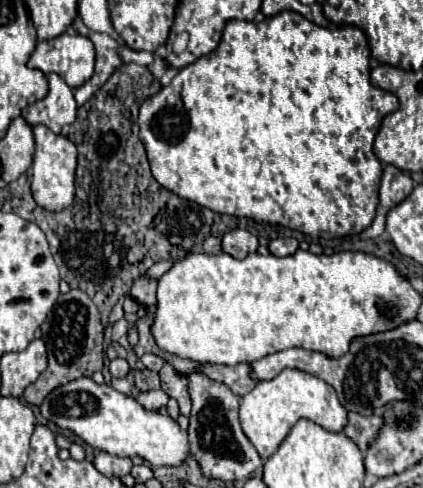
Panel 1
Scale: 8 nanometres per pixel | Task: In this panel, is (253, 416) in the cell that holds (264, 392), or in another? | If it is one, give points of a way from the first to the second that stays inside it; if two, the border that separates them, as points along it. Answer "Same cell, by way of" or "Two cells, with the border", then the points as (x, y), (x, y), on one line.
Same cell, by way of (258, 396)

